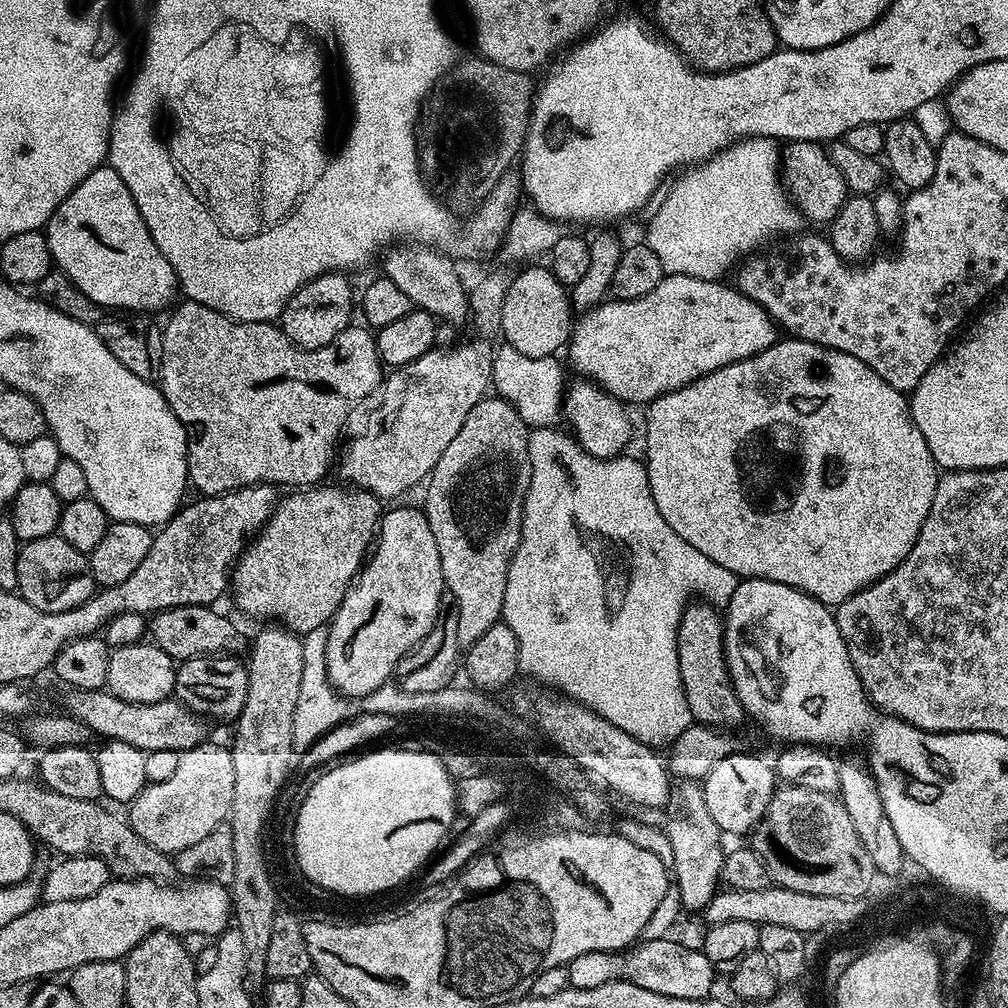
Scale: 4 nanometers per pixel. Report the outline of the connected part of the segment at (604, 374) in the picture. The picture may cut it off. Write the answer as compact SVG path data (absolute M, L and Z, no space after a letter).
M668 274L663 280L658 282L658 286L654 286L654 290L650 290L650 294L646 294L642 298L634 298L633 300L618 300L615 298L605 299L604 303L591 308L589 312L583 313L575 321L572 329L572 335L566 345L566 353L572 359L572 364L577 368L581 377L587 378L589 381L595 382L610 393L613 398L623 402L625 405L641 404L647 406L665 392L673 392L682 386L686 386L692 380L702 378L706 374L710 374L714 370L718 370L727 364L733 364L736 360L745 360L754 354L758 354L762 350L766 350L770 345L777 343L778 325L768 317L768 311L762 306L758 306L756 302L750 299L746 294L742 294L739 288L729 286L727 288L724 282L720 280L703 280L702 278L686 277L682 274Z

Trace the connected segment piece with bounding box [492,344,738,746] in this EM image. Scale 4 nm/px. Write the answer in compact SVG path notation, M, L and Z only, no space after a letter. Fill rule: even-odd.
M501 345L495 351L492 363L492 386L501 399L512 404L520 416L520 420L532 428L528 434L528 453L530 454L530 486L524 495L524 517L522 518L522 530L520 531L520 545L518 550L512 554L512 561L506 574L506 594L502 602L502 623L514 630L517 640L526 642L526 668L536 680L541 680L542 685L552 690L561 688L563 695L574 700L585 707L591 708L602 719L608 719L614 726L620 727L626 734L632 735L644 744L659 746L667 745L670 738L682 734L689 725L693 723L690 714L690 706L686 702L686 694L680 677L678 666L678 630L680 619L684 616L684 609L688 607L693 598L703 598L716 606L727 605L729 598L734 594L738 578L726 566L718 566L702 550L694 550L686 538L674 534L658 514L658 506L654 506L654 498L650 494L650 482L648 481L648 470L643 459L635 460L629 454L611 456L603 460L594 458L594 454L586 454L582 446L576 441L576 437L567 431L559 432L556 428L540 428L550 426L556 420L560 420L563 407L564 382L560 380L557 361L553 357L529 358L518 350L508 345Z

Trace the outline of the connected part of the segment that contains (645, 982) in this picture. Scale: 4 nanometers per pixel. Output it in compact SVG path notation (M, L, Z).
M664 937L641 941L631 950L617 953L591 952L580 955L566 966L569 985L576 989L590 989L612 980L626 980L664 997L707 999L711 995L716 970L701 949L694 950L672 939Z

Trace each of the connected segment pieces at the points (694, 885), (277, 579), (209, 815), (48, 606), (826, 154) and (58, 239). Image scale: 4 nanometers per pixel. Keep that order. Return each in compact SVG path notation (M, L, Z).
M703 795L686 797L684 820L670 821L666 824L666 831L674 850L674 862L670 868L674 873L674 887L680 892L680 901L685 909L703 910L716 897L726 855L725 849L720 849L720 839L722 839L720 827L716 825L714 818L710 818L704 805Z
M308 486L308 487L305 487L303 490L289 491L292 493L290 493L289 496L285 498L285 500L283 497L283 499L281 499L279 503L277 503L275 510L272 511L271 518L269 518L269 520L267 520L267 522L264 523L264 527L261 528L259 532L255 533L254 539L251 541L251 543L249 543L247 547L245 547L243 551L241 551L234 567L231 569L231 572L230 572L230 596L233 596L233 598L236 599L237 610L240 612L245 612L245 614L248 615L250 619L270 620L266 622L275 622L277 625L283 626L289 632L292 632L295 634L303 634L310 630L315 630L318 627L327 625L329 621L331 621L333 614L335 614L335 612L338 610L338 606L342 602L342 598L344 597L345 594L347 594L348 587L352 584L353 580L356 579L356 573L360 571L362 565L365 563L366 557L369 555L370 549L373 547L374 537L377 535L377 532L378 532L378 525L382 515L382 507L380 508L380 504L382 504L381 497L376 496L374 493L365 490L363 487L360 487L360 486L349 486L350 488L324 488L324 487L325 486Z
M205 742L197 748L187 748L180 753L175 773L166 782L154 782L144 785L144 789L132 799L126 812L126 819L132 829L150 846L160 852L175 854L202 842L206 834L221 827L229 819L231 800L234 798L234 758L227 747Z
M53 534L19 545L16 588L19 595L26 602L38 606L38 610L61 612L87 602L98 585L88 569L87 555L74 550L74 546L70 546L70 542L63 540L59 534Z
M794 140L785 143L780 157L782 183L796 209L805 221L831 225L832 219L842 210L850 193L838 166L832 161L829 149L814 140Z
M111 166L95 168L56 207L47 222L46 235L55 267L66 273L74 282L74 286L78 286L78 290L82 290L86 298L99 304L101 309L125 308L125 313L128 314L152 314L148 312L156 312L164 307L167 309L177 299L175 296L178 296L178 285L174 270L170 262L162 258L162 250L154 246L154 238L150 238L146 222L142 222L138 202L134 202L134 194L126 190L126 182L118 178Z

